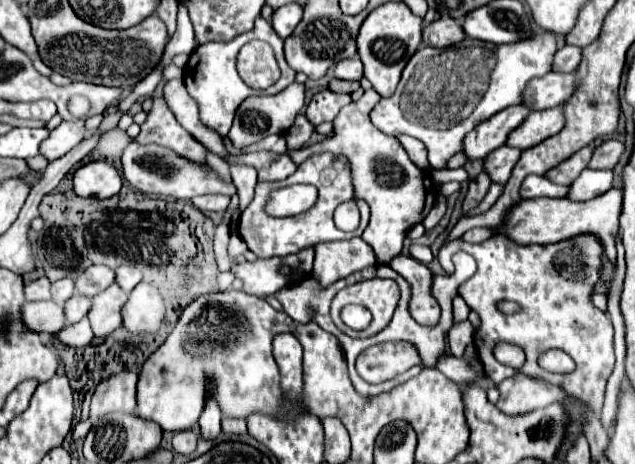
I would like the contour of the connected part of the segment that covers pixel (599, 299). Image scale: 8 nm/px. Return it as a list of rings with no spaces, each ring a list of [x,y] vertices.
[[[597,283],[594,286],[594,289],[590,297],[593,305],[602,311],[607,311],[608,299],[607,299],[605,292],[606,292],[606,289],[604,289],[604,286],[600,283]]]

